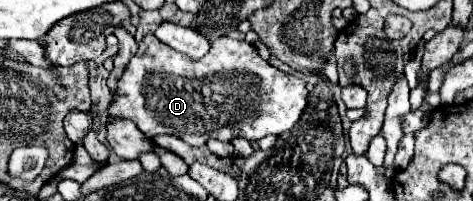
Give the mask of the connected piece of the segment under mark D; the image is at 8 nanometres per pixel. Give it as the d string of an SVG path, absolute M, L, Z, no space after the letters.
M146 35L118 83L116 99L110 103L108 113L134 121L148 139L168 133L178 135L192 147L200 147L208 139L232 141L234 137L244 137L258 141L266 135L282 135L302 115L306 95L308 89L300 77L278 71L246 41L216 39L204 59L194 63L166 47L156 35Z

